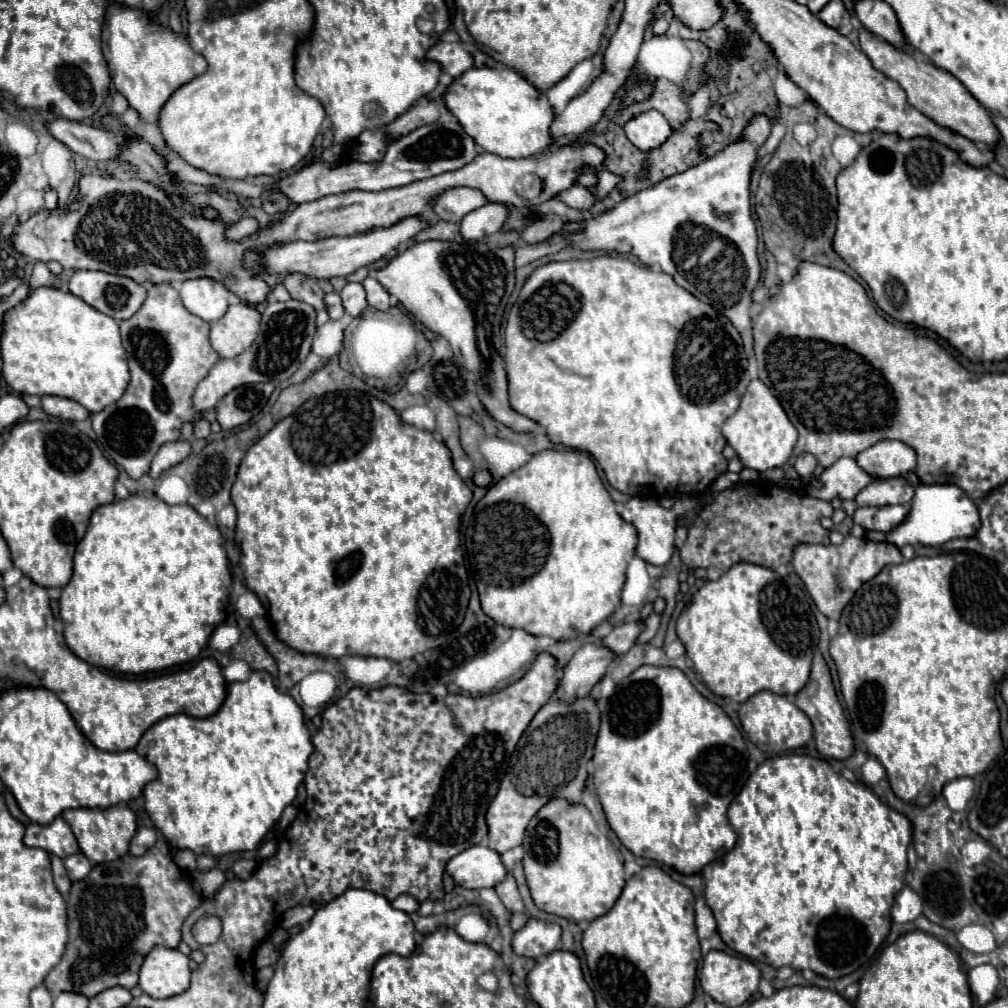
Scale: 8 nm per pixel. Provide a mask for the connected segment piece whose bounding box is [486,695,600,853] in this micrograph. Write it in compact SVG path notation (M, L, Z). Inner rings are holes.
M590 695L578 697L572 703L564 703L562 699L554 697L534 715L532 723L518 741L512 765L500 781L498 793L490 803L490 809L486 809L486 845L490 849L504 853L522 845L530 817L534 817L534 813L538 813L538 809L546 805L546 801L554 797L562 797L570 803L582 801L582 791L588 779L588 763L592 759L598 727L600 709Z

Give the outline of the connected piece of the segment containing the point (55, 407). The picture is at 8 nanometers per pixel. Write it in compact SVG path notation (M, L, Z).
M42 397L42 409L48 415L64 419L64 421L84 421L90 417L86 407L64 397Z

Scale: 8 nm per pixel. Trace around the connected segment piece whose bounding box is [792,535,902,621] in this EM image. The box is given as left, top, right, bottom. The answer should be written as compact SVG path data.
M846 535L844 543L840 545L798 545L794 549L792 567L796 575L806 585L810 597L814 599L820 613L824 613L828 619L840 619L842 609L848 605L848 601L854 597L854 593L872 577L876 577L882 567L894 565L902 561L902 553L896 545L890 543L874 543L866 537L858 539L854 535Z

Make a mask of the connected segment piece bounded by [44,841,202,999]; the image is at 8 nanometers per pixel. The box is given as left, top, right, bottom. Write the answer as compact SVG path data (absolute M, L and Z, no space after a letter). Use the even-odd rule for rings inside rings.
M158 841L142 857L124 855L122 859L94 865L86 879L74 881L68 895L68 931L70 939L60 963L46 975L44 985L50 993L82 993L94 997L110 987L132 989L138 985L140 965L152 947L176 947L180 941L180 929L184 919L202 903L202 897L194 891L188 877L172 861L166 841Z

